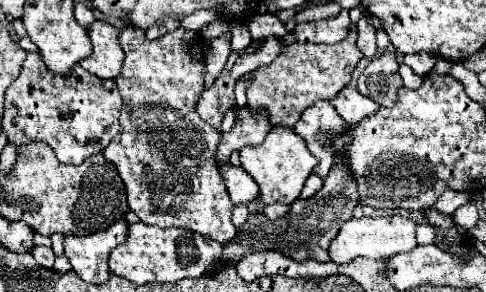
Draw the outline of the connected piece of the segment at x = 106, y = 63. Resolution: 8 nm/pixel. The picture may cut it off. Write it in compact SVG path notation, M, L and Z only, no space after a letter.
M95 21L87 27L93 43L93 53L79 65L99 79L115 79L121 73L123 49L119 45L119 31L103 21Z

